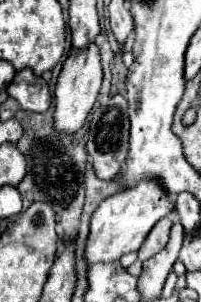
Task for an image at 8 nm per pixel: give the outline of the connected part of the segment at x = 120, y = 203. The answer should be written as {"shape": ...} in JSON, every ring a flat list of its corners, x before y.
{"shape":[[151,177,139,181,135,187,129,187,125,191,119,191,107,197,97,207,91,219,91,231,85,247,87,263,93,265,99,261,117,261,121,255,129,251,137,251,145,241,147,233,151,231,151,227,159,219,173,213,173,207,175,207,173,203,175,199,167,191,163,191,163,185,159,183,159,179,151,179]]}

